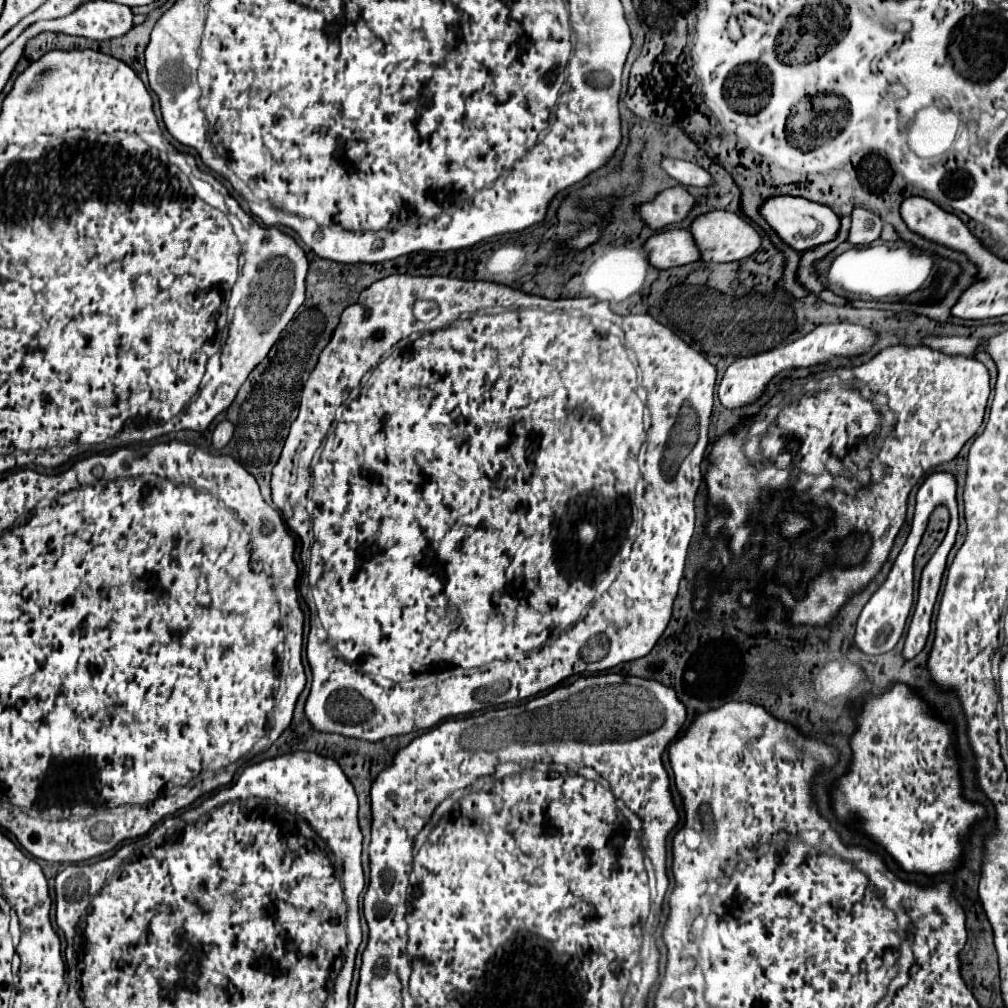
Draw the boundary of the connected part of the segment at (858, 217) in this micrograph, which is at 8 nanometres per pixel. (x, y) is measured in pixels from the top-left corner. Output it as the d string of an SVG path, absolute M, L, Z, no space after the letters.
M866 209L852 211L852 225L848 235L848 241L852 245L868 245L880 237L880 231L882 231L882 221L876 213L872 211L868 213Z

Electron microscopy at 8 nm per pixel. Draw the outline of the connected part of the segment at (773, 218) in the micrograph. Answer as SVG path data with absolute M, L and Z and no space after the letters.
M792 195L768 197L760 205L758 211L760 211L760 217L776 231L776 235L782 239L782 243L790 245L796 251L810 249L814 245L820 245L820 243L834 239L834 235L838 233L838 225L840 225L836 213L830 207L808 201L804 197L792 197Z

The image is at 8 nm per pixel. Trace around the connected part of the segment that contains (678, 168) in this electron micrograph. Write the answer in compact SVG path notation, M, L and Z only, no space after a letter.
M662 159L660 167L674 177L678 183L682 185L694 185L694 187L706 187L712 183L712 177L708 171L704 171L702 167L688 163L688 161L680 161L680 159Z

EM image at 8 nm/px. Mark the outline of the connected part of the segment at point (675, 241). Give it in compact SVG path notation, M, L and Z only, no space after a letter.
M672 227L660 229L646 239L644 249L648 253L650 263L658 269L678 267L700 259L692 243L692 237L688 235L686 229L672 229Z

